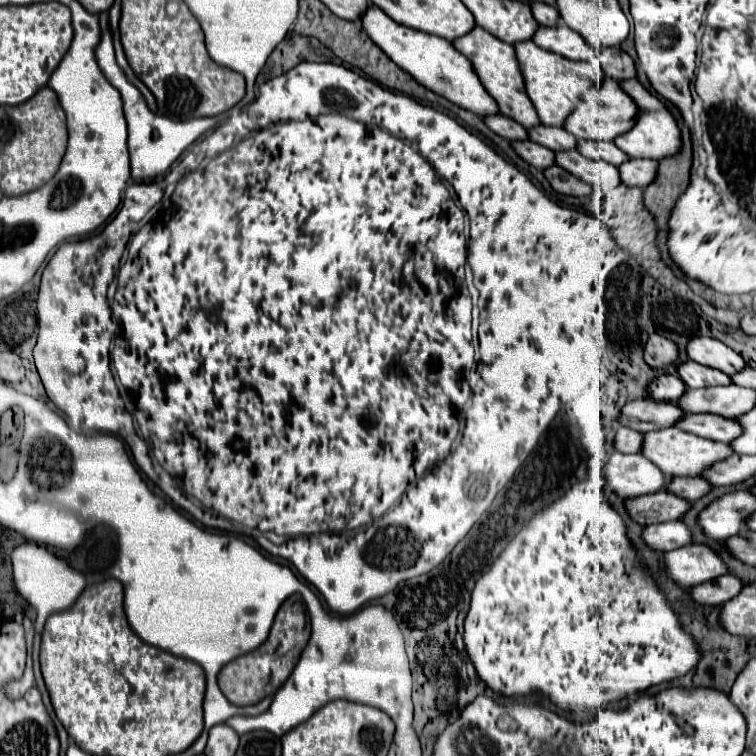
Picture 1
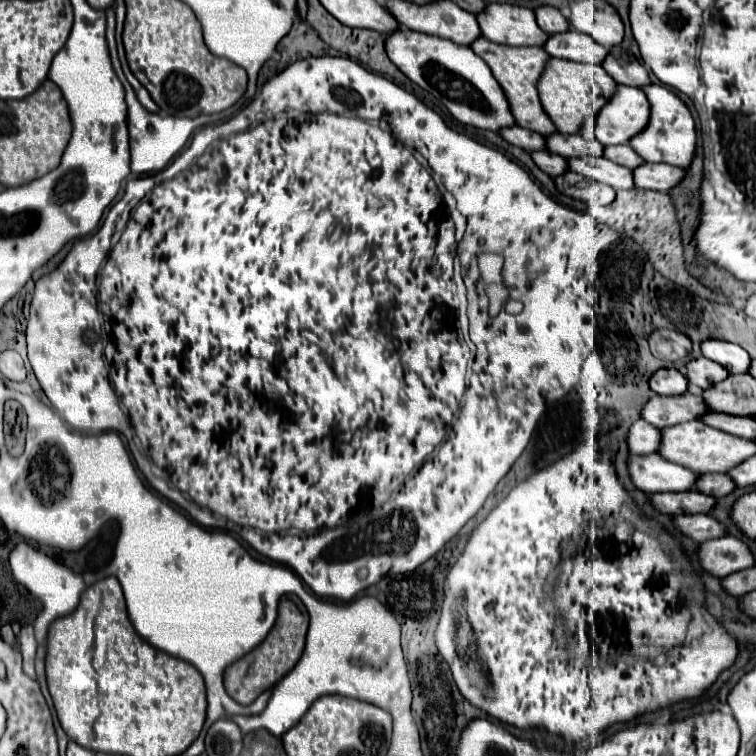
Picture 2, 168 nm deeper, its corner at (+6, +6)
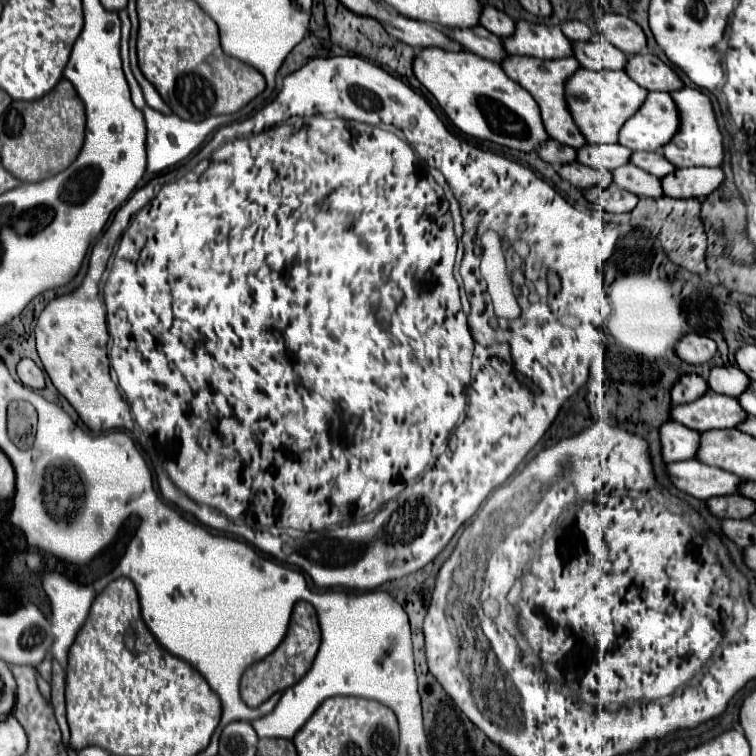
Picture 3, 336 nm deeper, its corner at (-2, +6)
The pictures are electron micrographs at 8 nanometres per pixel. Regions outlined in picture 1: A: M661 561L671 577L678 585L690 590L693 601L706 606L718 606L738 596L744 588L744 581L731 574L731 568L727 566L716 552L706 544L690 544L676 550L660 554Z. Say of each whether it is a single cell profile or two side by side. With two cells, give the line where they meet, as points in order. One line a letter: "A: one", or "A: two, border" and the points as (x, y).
A: two, border (730, 574), (727, 573), (711, 580), (703, 581), (696, 584), (690, 590)

